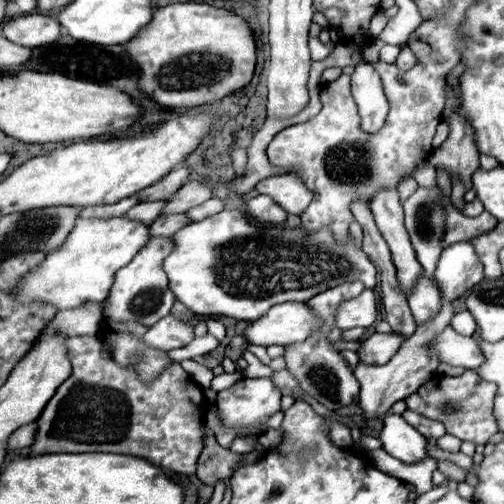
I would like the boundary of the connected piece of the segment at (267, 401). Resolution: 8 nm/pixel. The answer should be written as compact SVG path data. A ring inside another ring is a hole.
M242 377L232 387L220 391L216 395L214 405L218 411L218 419L224 427L254 427L254 429L264 431L268 419L280 411L280 399L282 399L282 393L272 383L272 379L268 379L268 377L260 377L260 379Z

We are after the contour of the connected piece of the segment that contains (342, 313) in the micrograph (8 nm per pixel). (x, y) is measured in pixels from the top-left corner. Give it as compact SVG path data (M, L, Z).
M364 289L360 297L342 302L336 311L336 327L352 329L362 327L368 329L376 321L376 297L374 291Z

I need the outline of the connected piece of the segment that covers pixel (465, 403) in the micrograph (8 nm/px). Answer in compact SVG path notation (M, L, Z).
M464 371L458 377L448 375L436 375L430 381L426 381L416 393L412 393L406 403L408 409L426 415L430 419L442 421L446 425L446 433L462 439L472 441L476 445L486 445L488 439L498 433L494 415L492 415L492 403L496 395L496 385L480 379L474 371Z

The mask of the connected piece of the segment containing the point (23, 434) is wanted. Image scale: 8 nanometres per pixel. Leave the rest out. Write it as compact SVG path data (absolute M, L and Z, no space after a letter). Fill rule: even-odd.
M32 421L32 423L28 423L28 425L22 425L20 429L16 429L16 431L10 435L8 449L10 449L10 451L28 449L28 447L32 445L34 435L36 435L36 421Z

